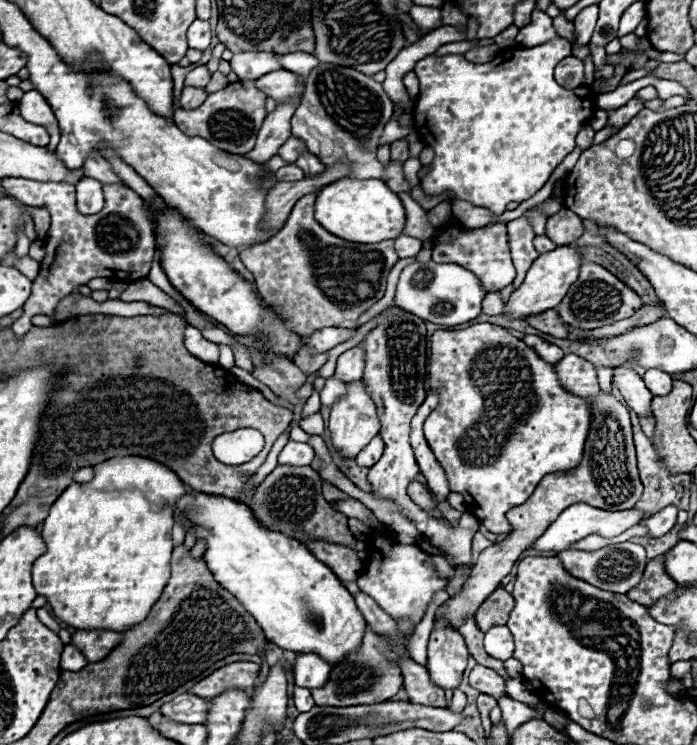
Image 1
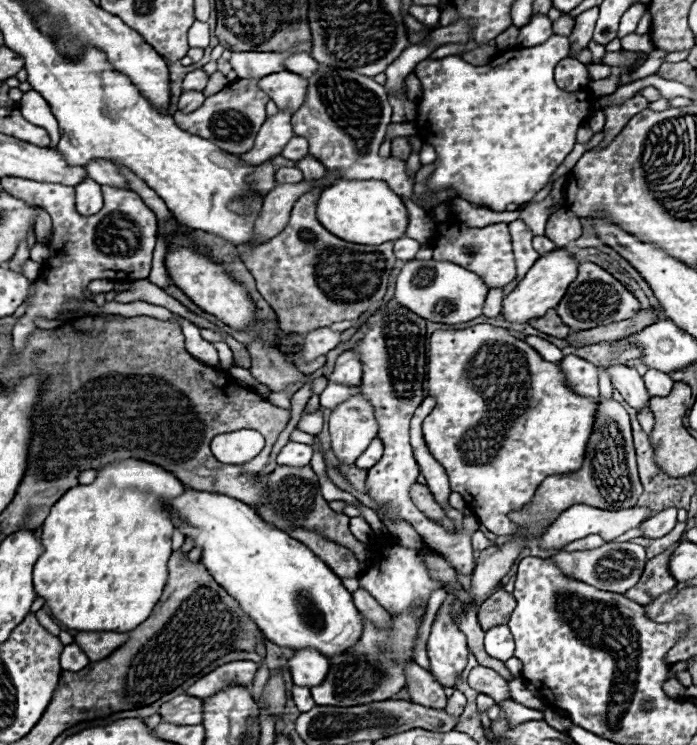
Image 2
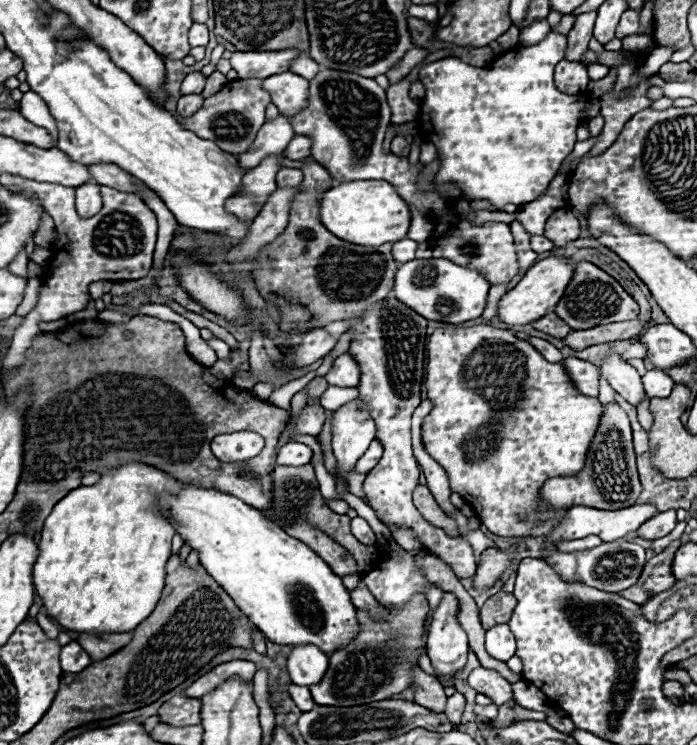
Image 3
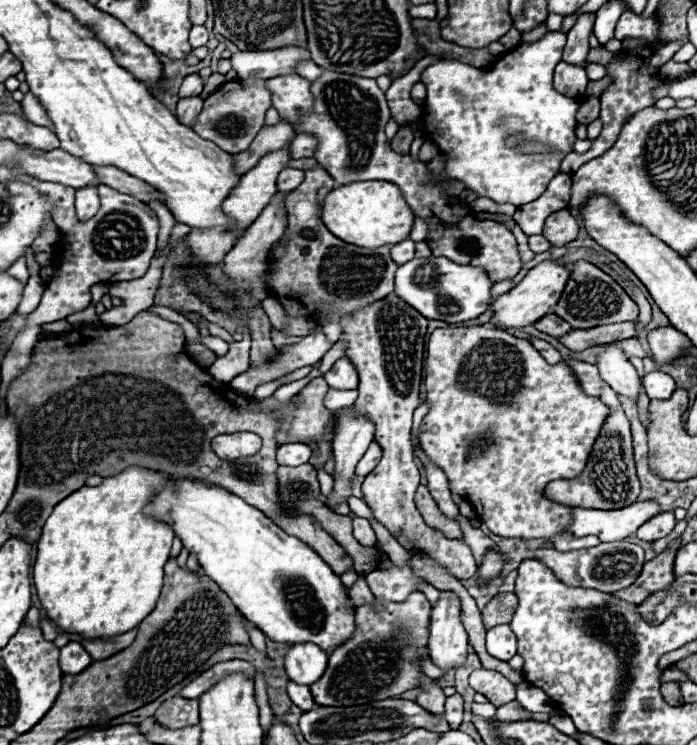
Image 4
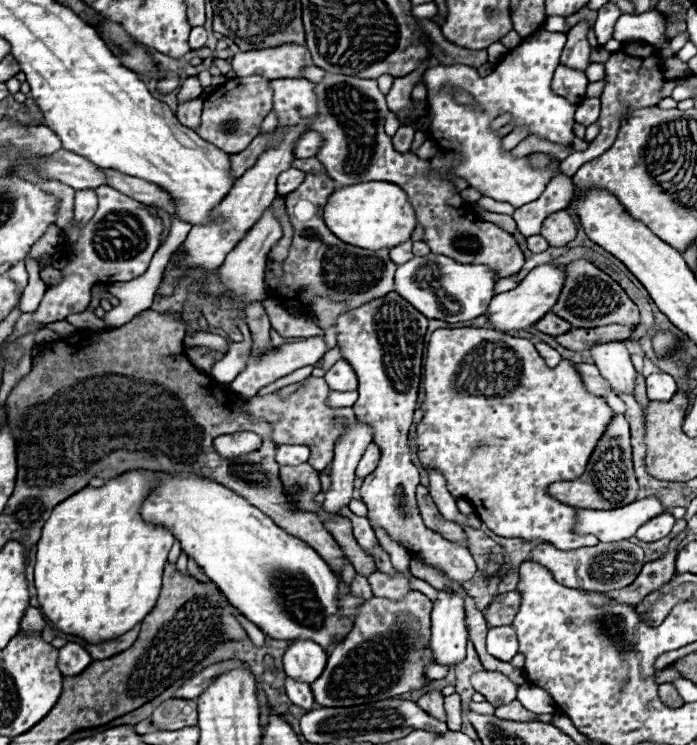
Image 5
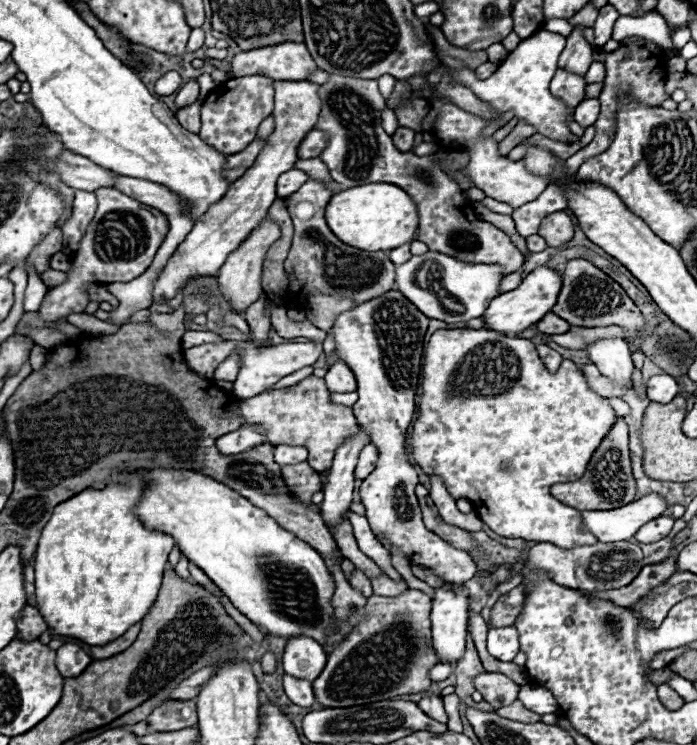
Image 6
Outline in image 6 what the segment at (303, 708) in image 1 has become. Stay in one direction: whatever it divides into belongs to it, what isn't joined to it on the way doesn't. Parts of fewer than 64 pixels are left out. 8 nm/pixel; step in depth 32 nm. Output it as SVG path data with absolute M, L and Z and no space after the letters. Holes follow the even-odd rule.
M284 676L284 690L286 696L302 708L308 708L314 704L314 690L312 690L312 682L308 680L298 680L294 676Z

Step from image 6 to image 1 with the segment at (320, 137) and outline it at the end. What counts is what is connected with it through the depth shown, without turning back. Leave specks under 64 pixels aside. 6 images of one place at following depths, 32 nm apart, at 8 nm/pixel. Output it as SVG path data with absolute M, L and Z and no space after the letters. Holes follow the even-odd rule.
M288 138L284 144L282 144L282 148L278 150L278 156L282 158L282 160L286 160L286 162L296 162L296 158L298 158L298 154L300 154L300 150L304 148L304 142L300 140L300 138Z

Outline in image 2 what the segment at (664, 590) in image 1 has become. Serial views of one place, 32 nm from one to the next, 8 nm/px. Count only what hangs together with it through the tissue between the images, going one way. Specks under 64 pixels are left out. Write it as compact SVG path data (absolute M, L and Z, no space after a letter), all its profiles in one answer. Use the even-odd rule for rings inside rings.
M676 544L668 552L662 552L656 558L646 562L646 570L644 570L644 574L640 578L640 584L636 584L634 588L630 588L626 592L626 596L630 600L636 600L638 604L646 606L654 598L658 598L664 592L670 592L676 586L676 580L668 572L668 558L670 558L674 548L676 548Z

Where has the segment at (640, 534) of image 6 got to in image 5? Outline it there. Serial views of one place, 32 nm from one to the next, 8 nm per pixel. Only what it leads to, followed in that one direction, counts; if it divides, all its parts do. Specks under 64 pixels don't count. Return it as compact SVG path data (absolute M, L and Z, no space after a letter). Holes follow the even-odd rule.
M664 512L664 514L648 520L648 524L644 524L644 526L636 532L636 538L642 540L642 542L656 542L656 540L660 540L660 538L664 538L664 536L670 534L674 522L676 522L674 516L668 514L668 512Z

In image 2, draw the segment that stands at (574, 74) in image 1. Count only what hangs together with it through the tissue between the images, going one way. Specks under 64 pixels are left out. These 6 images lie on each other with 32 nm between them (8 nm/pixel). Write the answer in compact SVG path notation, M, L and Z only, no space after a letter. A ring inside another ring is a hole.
M564 58L558 62L554 78L562 90L574 92L574 90L584 88L584 72L586 72L586 66L580 60Z

